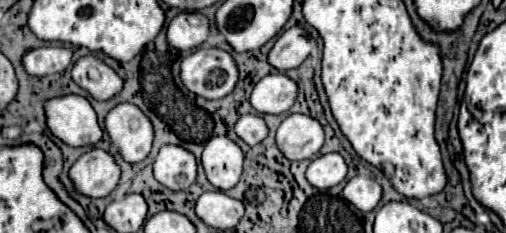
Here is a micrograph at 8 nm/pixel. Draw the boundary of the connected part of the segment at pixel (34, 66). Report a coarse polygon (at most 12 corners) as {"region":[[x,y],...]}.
{"region":[[58,45],[30,49],[30,75],[60,73],[72,63],[72,49]]}

